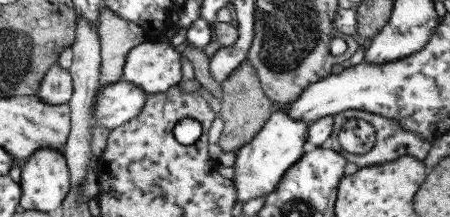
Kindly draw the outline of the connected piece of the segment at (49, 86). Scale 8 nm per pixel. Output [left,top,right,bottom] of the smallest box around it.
[38,62,73,105]

